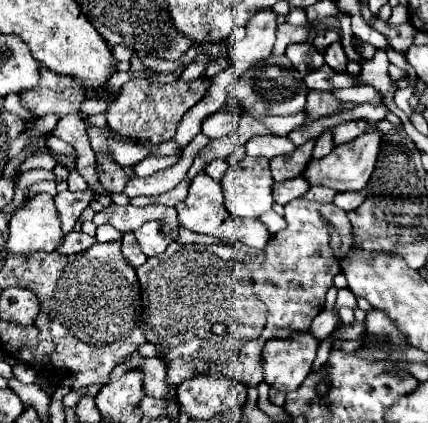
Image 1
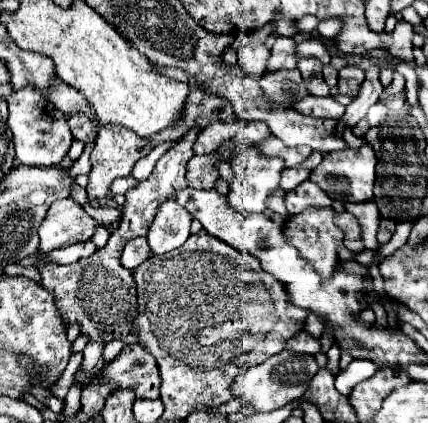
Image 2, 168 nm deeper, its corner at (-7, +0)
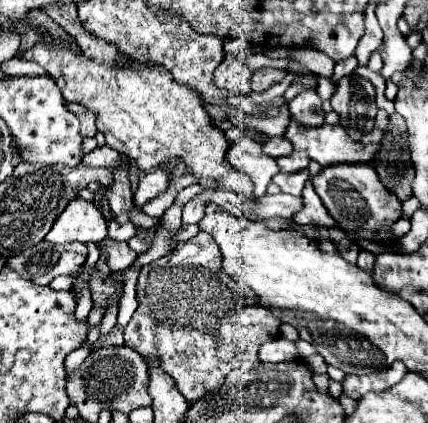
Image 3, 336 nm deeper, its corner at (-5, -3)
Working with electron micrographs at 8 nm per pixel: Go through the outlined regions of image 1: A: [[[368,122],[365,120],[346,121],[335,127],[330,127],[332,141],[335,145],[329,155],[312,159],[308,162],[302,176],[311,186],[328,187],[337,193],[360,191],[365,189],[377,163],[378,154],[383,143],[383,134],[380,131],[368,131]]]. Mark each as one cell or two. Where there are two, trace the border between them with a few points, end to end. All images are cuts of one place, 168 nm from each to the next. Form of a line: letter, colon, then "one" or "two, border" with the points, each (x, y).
A: two, border (365, 132), (350, 140), (335, 146)

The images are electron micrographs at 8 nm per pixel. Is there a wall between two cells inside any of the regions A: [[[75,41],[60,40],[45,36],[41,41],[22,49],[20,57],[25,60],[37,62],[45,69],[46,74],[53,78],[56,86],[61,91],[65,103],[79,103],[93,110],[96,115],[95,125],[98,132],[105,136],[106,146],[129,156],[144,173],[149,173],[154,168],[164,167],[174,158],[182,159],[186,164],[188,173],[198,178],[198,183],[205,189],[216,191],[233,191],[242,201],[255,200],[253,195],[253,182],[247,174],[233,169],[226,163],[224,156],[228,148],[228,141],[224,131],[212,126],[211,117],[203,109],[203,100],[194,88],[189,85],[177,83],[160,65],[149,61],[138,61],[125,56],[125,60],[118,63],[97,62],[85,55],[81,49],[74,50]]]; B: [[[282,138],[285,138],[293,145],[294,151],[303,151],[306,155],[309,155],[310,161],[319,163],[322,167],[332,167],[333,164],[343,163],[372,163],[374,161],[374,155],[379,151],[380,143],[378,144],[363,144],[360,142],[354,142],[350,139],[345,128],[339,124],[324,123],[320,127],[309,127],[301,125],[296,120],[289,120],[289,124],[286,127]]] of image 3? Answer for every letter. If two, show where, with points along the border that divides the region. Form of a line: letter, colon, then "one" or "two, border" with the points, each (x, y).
A: one
B: one

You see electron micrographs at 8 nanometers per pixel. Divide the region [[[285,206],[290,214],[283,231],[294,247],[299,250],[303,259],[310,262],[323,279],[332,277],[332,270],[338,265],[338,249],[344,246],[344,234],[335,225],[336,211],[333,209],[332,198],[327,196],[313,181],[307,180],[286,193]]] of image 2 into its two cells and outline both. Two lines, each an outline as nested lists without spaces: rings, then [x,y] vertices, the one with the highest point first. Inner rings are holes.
[[[307,180],[286,193],[285,206],[290,216],[298,216],[307,210],[333,208],[332,198],[313,181]]]
[[[333,208],[311,209],[298,216],[290,216],[283,225],[283,231],[303,259],[310,262],[323,279],[332,277],[332,270],[338,265],[338,249],[344,246],[344,234],[335,225],[336,211]]]

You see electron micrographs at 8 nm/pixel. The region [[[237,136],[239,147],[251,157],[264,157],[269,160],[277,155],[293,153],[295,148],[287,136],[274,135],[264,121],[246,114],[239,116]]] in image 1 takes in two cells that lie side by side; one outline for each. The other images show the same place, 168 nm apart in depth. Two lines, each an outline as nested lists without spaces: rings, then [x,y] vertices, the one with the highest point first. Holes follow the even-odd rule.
[[[246,114],[239,116],[237,136],[240,148],[244,148],[246,142],[252,137],[271,134],[273,134],[272,131],[266,127],[264,121],[257,120]]]
[[[271,134],[250,138],[243,149],[247,156],[264,157],[269,160],[277,155],[293,153],[294,148],[294,143],[287,136]]]

